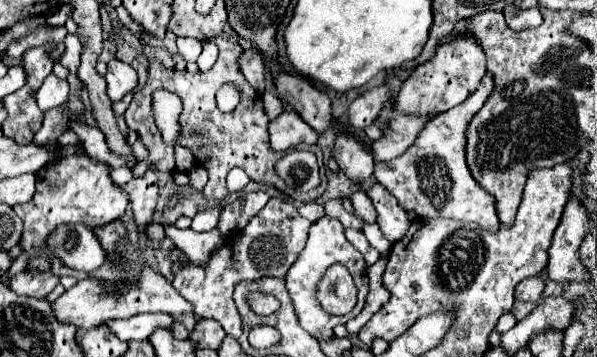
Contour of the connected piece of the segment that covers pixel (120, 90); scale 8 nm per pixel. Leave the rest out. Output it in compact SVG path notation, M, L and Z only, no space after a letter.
M111 59L107 63L107 95L111 101L119 101L123 99L127 93L131 93L137 85L137 73L131 65L119 61L119 59Z

